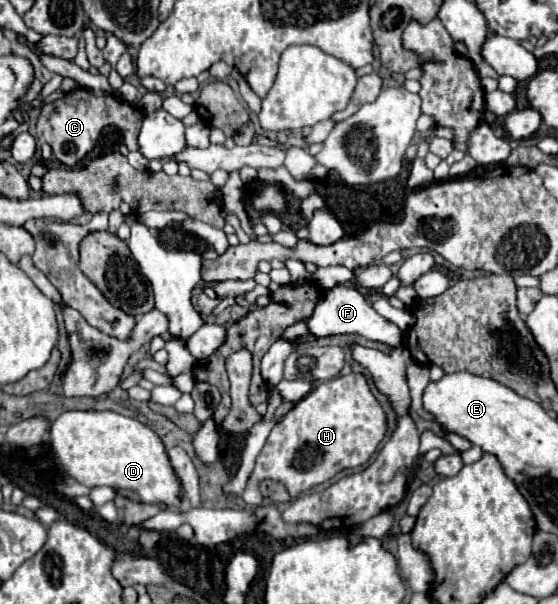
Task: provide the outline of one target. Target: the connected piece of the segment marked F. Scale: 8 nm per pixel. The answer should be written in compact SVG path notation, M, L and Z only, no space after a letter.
M333 287L329 293L325 293L319 299L311 317L307 319L307 331L317 339L333 337L333 335L361 335L361 337L371 339L371 341L381 341L389 347L401 347L403 345L403 331L395 323L383 319L371 307L371 303L359 295L359 291L347 289L347 287Z

